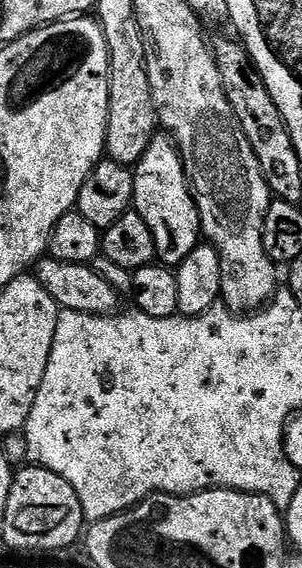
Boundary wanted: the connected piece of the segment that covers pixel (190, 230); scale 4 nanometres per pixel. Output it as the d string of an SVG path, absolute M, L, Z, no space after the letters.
M160 132L148 141L148 147L134 164L134 192L132 206L135 213L146 220L150 236L154 240L156 258L163 265L175 268L186 258L193 257L196 241L201 241L200 213L192 198L192 189L188 187L188 178L184 175L184 165L175 142L167 133Z

